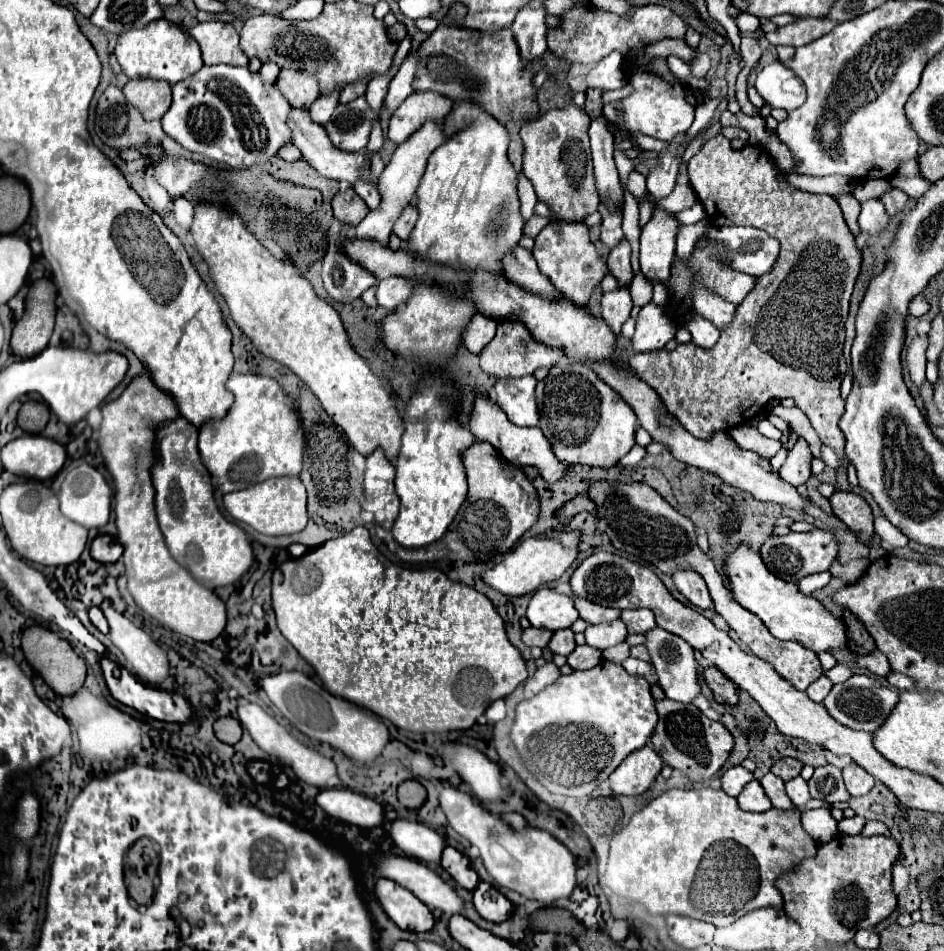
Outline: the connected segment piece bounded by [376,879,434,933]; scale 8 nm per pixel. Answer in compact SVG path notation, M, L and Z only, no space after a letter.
M378 879L376 897L386 915L400 929L414 929L420 933L420 931L430 931L434 927L434 917L430 909L412 893L408 893L408 889L396 885L394 881Z

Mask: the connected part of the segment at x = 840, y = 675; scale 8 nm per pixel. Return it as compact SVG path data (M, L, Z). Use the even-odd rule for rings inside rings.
M838 663L838 665L834 665L834 667L826 673L826 677L828 677L832 683L844 683L852 673L854 673L854 671L852 671L848 665Z

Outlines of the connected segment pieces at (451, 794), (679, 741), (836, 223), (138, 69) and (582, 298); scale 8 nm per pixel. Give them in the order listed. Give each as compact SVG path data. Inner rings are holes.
M446 787L440 793L440 807L446 813L452 829L480 849L480 859L484 867L500 887L512 889L522 897L540 901L544 905L570 897L570 893L574 891L576 887L574 855L548 831L526 827L526 831L514 833L498 815L488 813L468 793L462 793L454 787Z
M662 699L656 703L660 721L656 725L656 731L652 735L654 751L662 757L662 761L674 769L680 769L686 773L692 781L708 781L712 779L720 767L726 763L734 739L730 731L720 723L708 719L700 709L696 709L690 703L678 703L672 699Z
M718 135L710 139L688 163L690 183L706 209L706 219L714 225L752 225L768 235L776 237L782 245L780 257L774 269L762 275L756 289L738 305L736 317L720 335L720 341L712 349L702 349L694 343L678 345L674 351L646 351L636 353L628 363L630 369L646 381L664 401L668 411L700 439L712 437L716 431L728 431L746 423L770 399L792 397L816 429L824 445L832 447L842 459L844 433L838 423L844 415L844 399L840 397L840 379L846 375L846 361L842 355L844 345L844 321L848 315L848 301L854 289L854 281L860 273L860 249L854 243L842 209L832 195L814 195L798 191L782 181L780 171L770 161L762 147L746 145L744 149L732 149L730 139Z
M156 19L142 29L132 29L122 33L118 37L114 53L128 79L150 77L150 79L164 79L170 85L194 75L204 65L196 39L180 25L174 25L166 19Z
M548 223L538 237L532 255L540 265L540 271L560 289L566 297L570 297L576 305L586 305L594 287L608 273L606 261L598 255L596 247L588 239L588 227L584 223Z

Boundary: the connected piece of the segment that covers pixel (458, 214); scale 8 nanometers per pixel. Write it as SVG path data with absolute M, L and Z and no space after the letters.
M454 99L454 107L444 121L444 135L446 145L440 145L430 155L416 189L416 207L420 215L412 229L412 237L404 243L404 247L408 253L416 253L416 257L436 261L438 265L452 265L452 269L492 269L492 273L504 273L500 257L504 257L504 253L512 253L524 227L518 197L518 171L508 159L510 133L486 109L474 105L472 99Z

